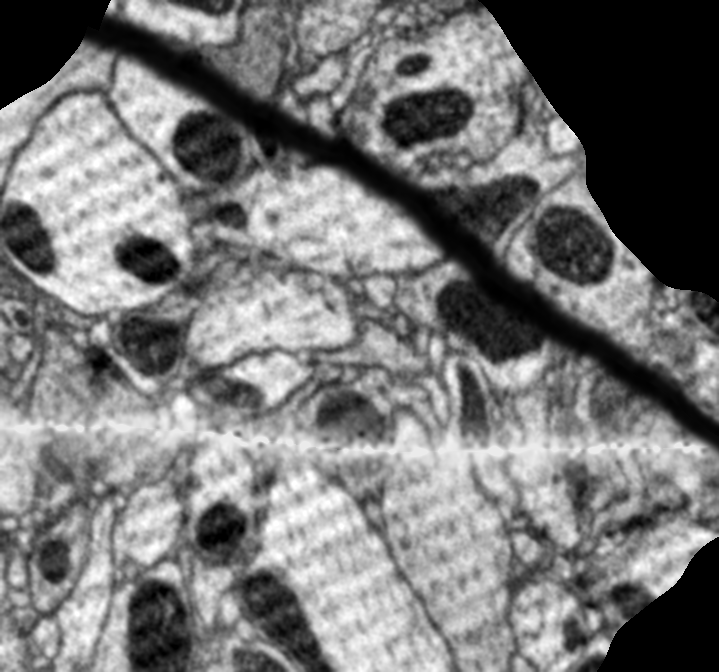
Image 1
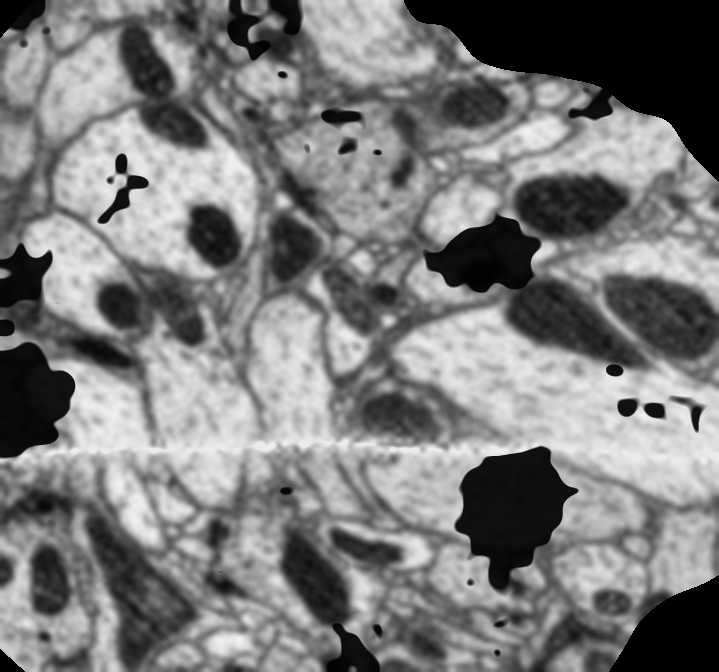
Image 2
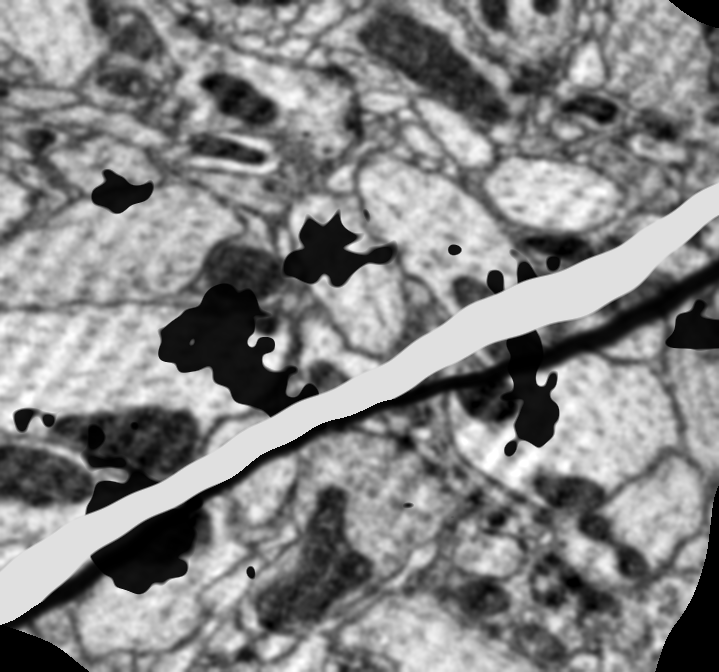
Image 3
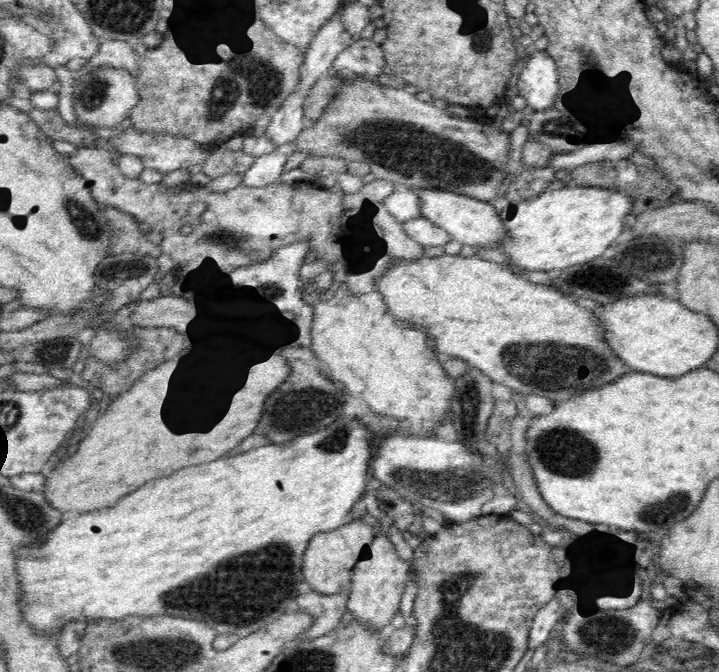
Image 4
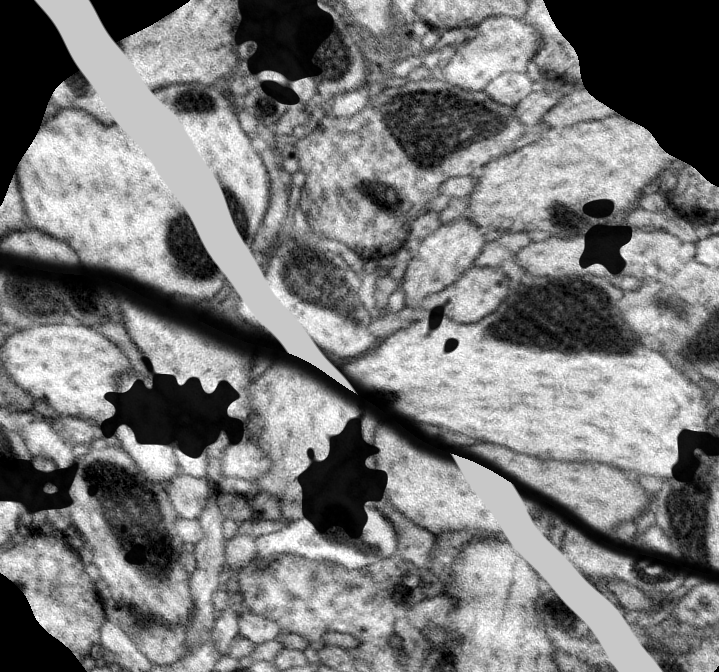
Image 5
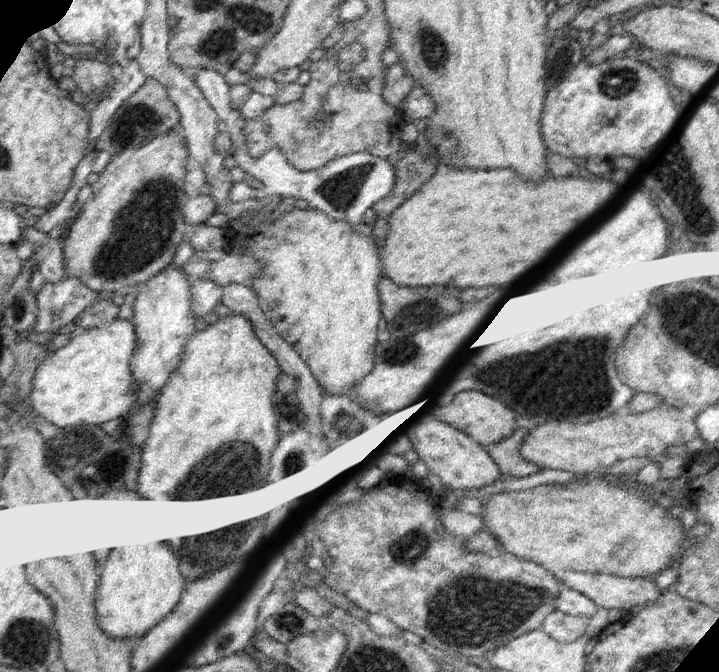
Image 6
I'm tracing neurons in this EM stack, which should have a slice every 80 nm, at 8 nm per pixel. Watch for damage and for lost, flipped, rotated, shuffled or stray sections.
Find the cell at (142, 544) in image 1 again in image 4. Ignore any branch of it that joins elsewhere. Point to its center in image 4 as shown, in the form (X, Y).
(374, 593)

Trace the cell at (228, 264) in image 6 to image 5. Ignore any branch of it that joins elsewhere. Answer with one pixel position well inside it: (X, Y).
(246, 459)

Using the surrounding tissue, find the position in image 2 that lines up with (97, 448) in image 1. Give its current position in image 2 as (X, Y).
(392, 158)

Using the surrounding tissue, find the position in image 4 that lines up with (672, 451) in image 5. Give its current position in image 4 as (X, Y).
(76, 550)

